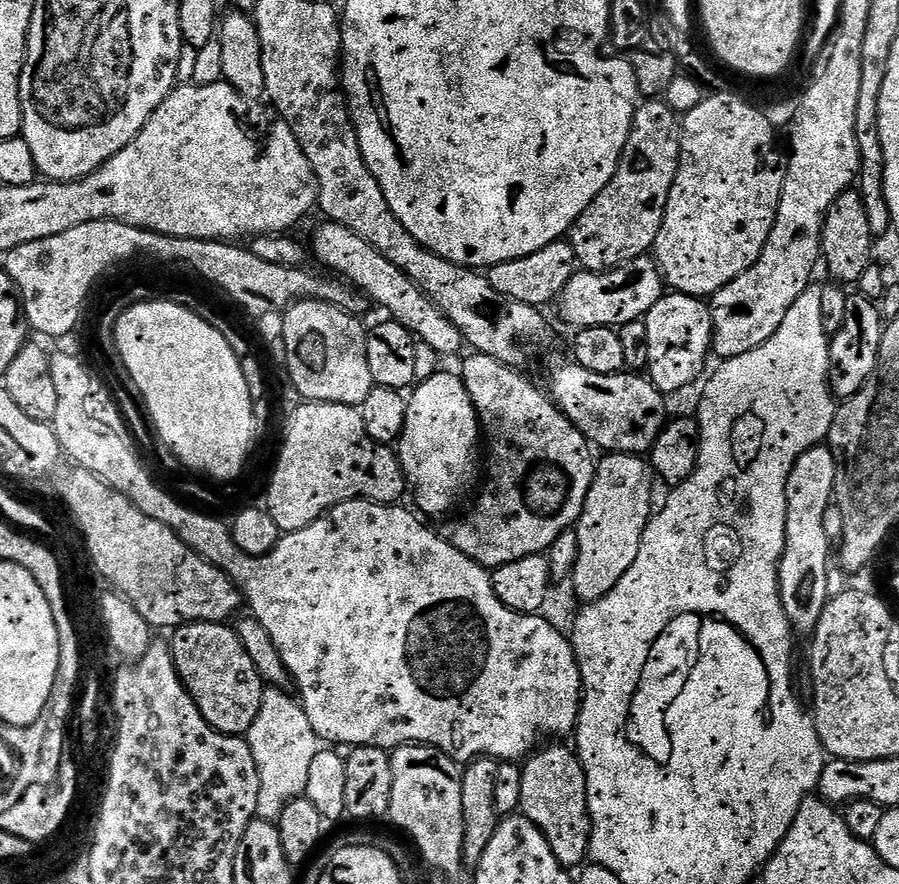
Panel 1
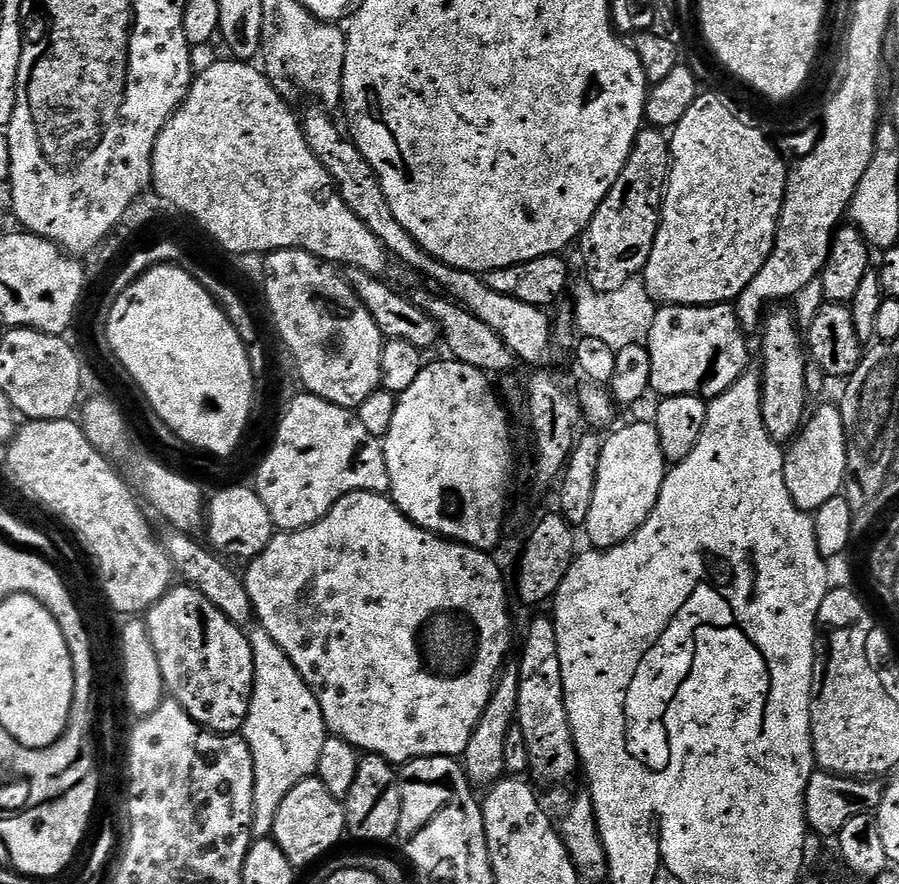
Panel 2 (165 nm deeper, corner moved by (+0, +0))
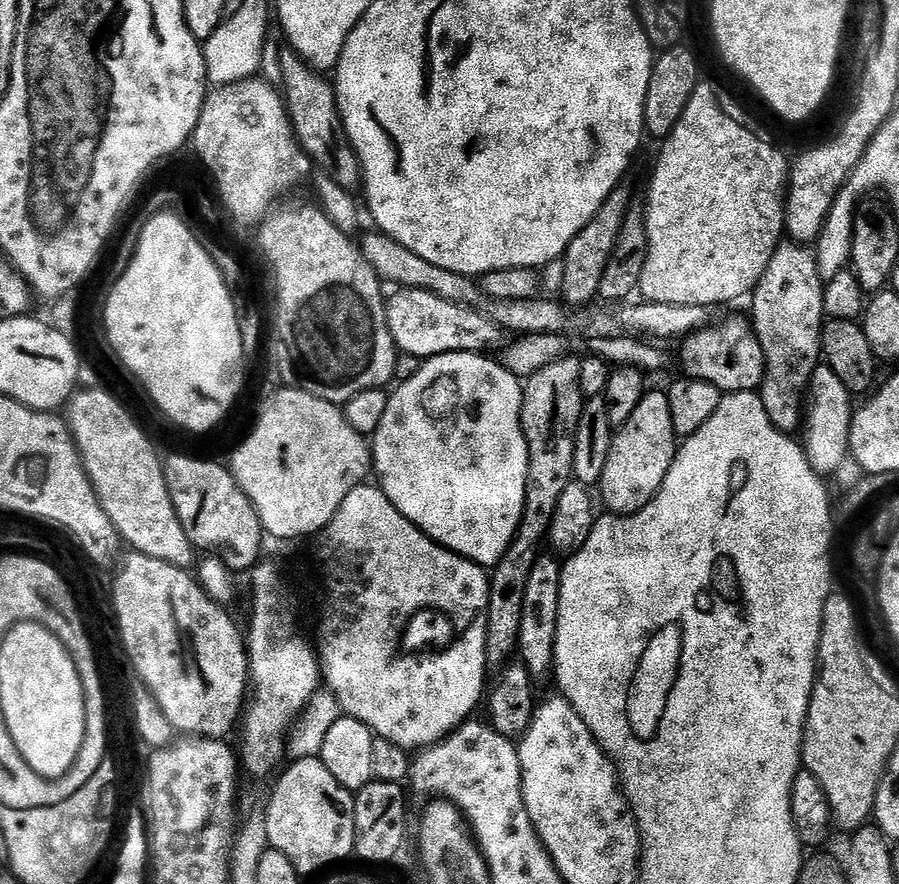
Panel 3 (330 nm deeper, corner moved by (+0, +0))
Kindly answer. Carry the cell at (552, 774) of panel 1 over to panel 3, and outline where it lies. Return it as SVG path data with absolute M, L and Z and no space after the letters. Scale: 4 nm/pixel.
M541 555L538 562L534 562L534 570L530 570L530 579L526 582L526 599L522 605L522 634L520 635L520 647L518 649L519 659L522 661L524 668L532 675L533 681L549 679L550 673L553 671L556 663L556 655L554 654L554 646L556 645L556 635L558 634L558 602L562 598L562 567L559 559L553 558L551 555Z

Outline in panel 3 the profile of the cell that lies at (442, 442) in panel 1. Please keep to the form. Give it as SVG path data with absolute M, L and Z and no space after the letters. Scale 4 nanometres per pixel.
M451 352L441 356L431 356L423 361L414 374L414 378L399 381L388 398L386 414L382 414L382 422L374 437L374 472L380 475L379 487L394 502L394 506L412 523L418 526L427 536L442 547L456 552L462 558L473 560L485 570L496 567L504 557L514 534L520 525L522 510L526 502L526 478L528 477L528 447L522 430L522 402L524 401L524 384L510 370L500 365L499 359L478 352Z

